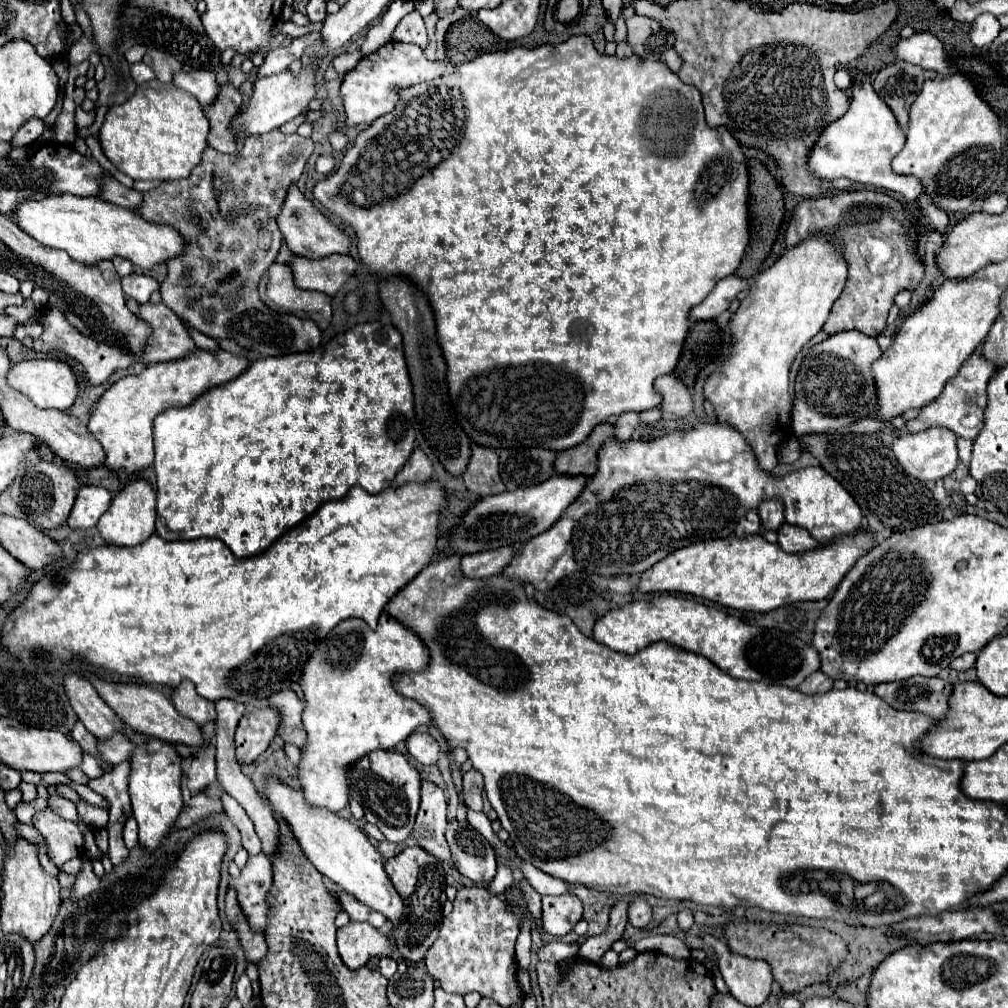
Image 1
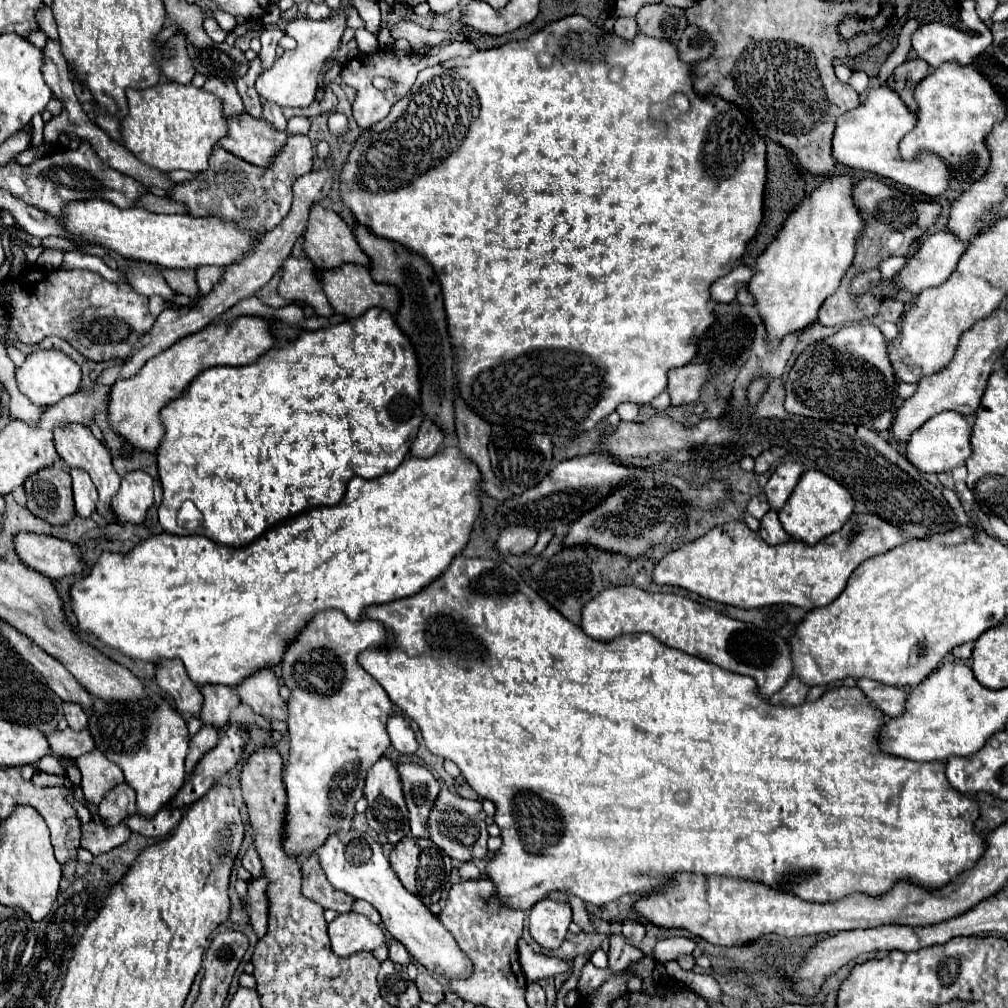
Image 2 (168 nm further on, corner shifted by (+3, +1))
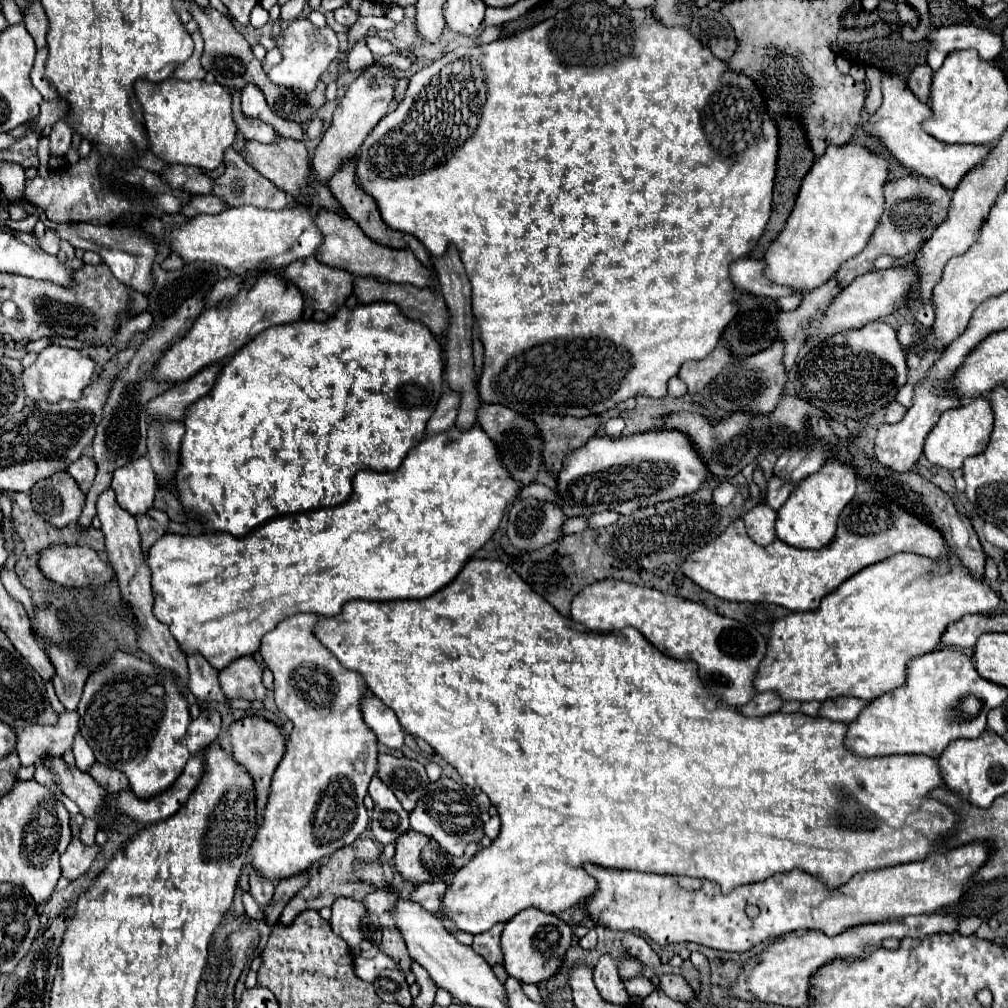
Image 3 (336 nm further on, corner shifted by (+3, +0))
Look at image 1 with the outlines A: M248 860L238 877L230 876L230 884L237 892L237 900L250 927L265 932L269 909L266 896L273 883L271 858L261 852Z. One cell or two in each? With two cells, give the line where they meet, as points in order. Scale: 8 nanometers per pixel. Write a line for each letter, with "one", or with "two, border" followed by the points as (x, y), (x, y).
A: one

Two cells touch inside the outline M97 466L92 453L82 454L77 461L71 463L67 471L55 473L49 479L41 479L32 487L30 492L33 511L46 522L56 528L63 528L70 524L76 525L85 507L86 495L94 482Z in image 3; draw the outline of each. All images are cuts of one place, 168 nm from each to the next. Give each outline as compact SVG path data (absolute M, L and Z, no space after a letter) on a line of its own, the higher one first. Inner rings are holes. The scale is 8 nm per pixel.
M92 453L82 454L77 461L71 463L67 472L78 483L82 492L88 493L90 486L94 482L94 476L97 473L97 466L93 459Z
M67 471L41 479L30 492L33 511L56 528L76 525L86 495Z

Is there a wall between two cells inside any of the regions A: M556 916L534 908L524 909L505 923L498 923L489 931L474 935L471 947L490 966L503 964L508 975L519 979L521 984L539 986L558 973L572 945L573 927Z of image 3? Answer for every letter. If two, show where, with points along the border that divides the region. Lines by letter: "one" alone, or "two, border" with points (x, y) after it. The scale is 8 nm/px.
A: two, border (505, 923), (499, 936), (499, 947), (503, 963)

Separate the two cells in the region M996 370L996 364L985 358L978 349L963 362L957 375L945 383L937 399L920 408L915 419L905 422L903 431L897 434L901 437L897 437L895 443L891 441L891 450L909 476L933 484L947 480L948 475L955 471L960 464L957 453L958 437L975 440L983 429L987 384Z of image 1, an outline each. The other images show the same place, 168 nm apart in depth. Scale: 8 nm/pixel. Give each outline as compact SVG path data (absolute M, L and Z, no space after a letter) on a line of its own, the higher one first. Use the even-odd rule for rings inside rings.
M980 350L972 353L959 368L957 375L945 383L943 391L933 399L931 403L920 408L919 415L915 419L905 422L904 432L919 433L929 427L948 427L958 437L967 440L975 440L984 425L985 407L987 407L987 384L996 372L996 364L985 358Z
M934 426L913 434L901 431L897 435L901 435L901 437L897 437L895 443L891 441L891 450L900 466L904 467L904 471L914 479L920 479L920 481L930 484L947 480L948 475L951 475L960 464L957 453L958 436L948 427Z

